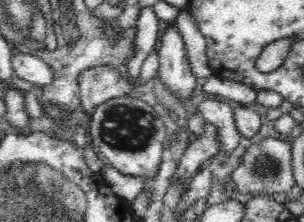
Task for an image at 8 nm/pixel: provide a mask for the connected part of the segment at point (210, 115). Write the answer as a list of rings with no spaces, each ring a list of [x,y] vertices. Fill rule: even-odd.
[[[207,100],[200,104],[199,112],[217,130],[217,154],[231,155],[243,139],[236,129],[233,111],[223,101]]]

